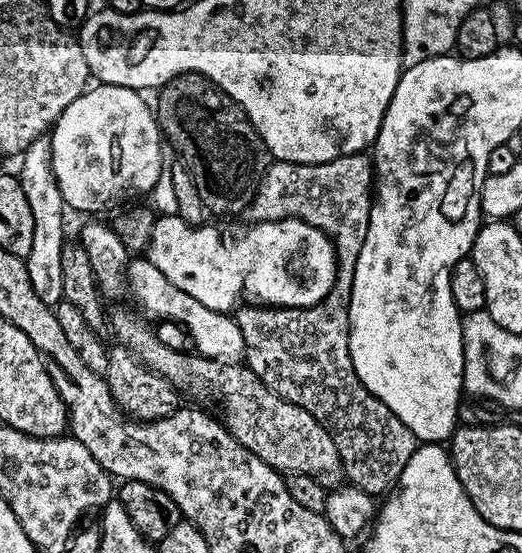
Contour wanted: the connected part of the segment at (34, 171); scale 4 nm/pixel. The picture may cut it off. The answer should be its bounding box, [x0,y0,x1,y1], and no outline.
[18,135,66,307]

